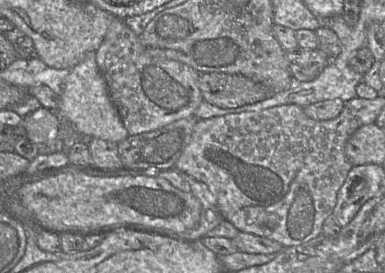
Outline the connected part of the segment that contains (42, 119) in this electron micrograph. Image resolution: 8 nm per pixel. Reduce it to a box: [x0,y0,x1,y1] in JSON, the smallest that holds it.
[23,107,59,142]

